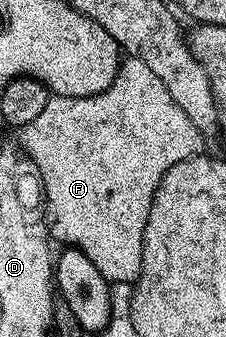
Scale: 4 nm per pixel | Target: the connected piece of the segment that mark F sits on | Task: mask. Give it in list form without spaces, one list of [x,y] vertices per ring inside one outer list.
[[[134,56],[122,59],[115,82],[111,82],[111,86],[105,92],[100,92],[97,96],[50,95],[49,99],[53,104],[47,102],[47,107],[36,116],[35,122],[31,122],[23,130],[24,151],[29,153],[36,175],[41,175],[41,184],[45,187],[45,200],[49,203],[49,220],[55,227],[65,228],[65,236],[69,242],[79,246],[81,252],[87,254],[91,262],[95,262],[95,270],[99,270],[99,274],[103,274],[105,280],[116,284],[134,285],[141,277],[143,234],[147,230],[147,218],[151,214],[151,202],[155,198],[157,188],[164,182],[165,175],[173,166],[193,156],[202,155],[204,148],[201,147],[204,146],[206,137],[195,126],[195,122],[191,122],[191,118],[187,118],[183,110],[179,110],[175,98],[167,94],[167,86],[163,86],[163,81],[148,68],[147,62],[139,62],[139,58]]]

